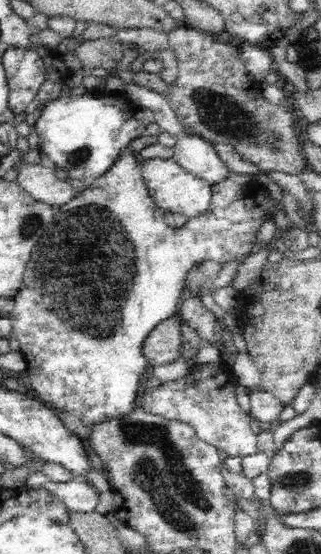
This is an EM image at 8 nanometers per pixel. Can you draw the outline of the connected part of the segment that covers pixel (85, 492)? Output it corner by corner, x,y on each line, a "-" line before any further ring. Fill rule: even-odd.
36,472
26,478
26,487
45,488
54,493
72,512
91,513
100,504
99,492
87,480
78,482
54,482
46,474

